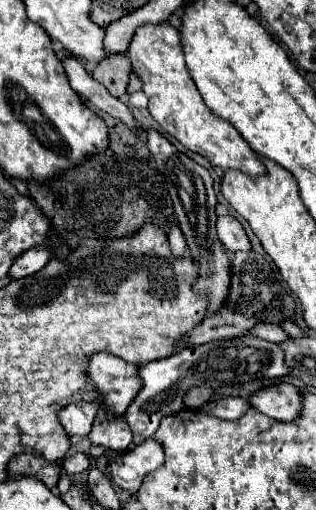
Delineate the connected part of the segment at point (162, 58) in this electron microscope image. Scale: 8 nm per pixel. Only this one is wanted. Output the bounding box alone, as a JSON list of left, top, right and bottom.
[126,23,266,177]

